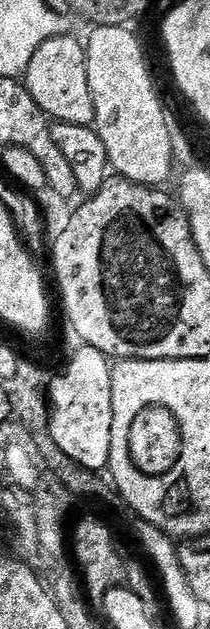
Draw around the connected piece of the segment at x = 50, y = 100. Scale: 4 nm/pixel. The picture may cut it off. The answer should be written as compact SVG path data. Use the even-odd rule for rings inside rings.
M72 34L56 36L29 57L29 65L23 77L26 90L35 98L46 116L63 124L92 125L93 116L85 116L85 104L93 104L89 79L87 78L86 45L81 44Z

